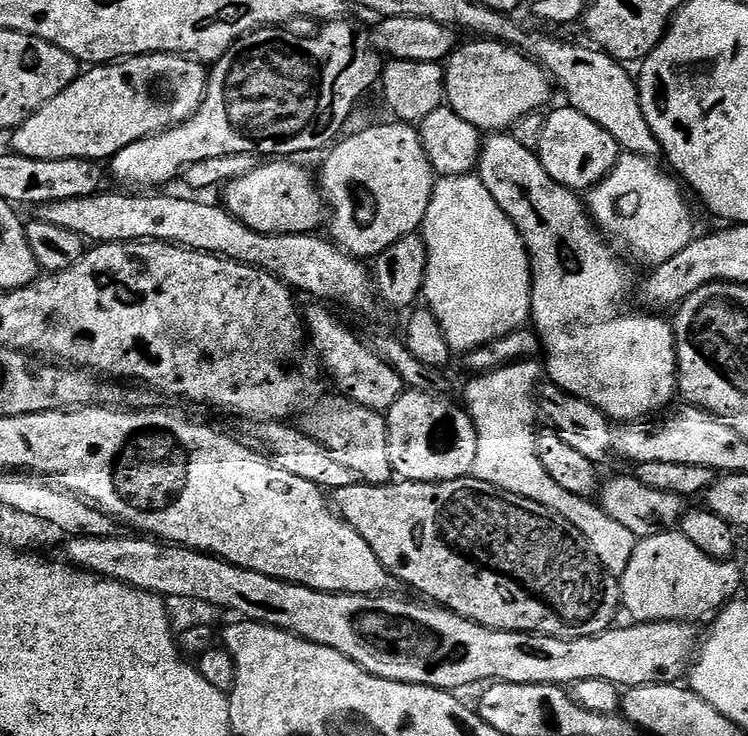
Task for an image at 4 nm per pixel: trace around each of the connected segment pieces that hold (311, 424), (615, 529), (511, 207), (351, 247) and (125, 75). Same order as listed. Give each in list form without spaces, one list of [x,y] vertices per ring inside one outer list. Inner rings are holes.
[[[347,398],[324,400],[302,423],[302,430],[314,438],[342,466],[350,466],[366,484],[386,484],[393,479],[388,445],[388,422],[381,413],[375,412]]]
[[[535,359],[518,360],[515,364],[504,364],[491,372],[473,375],[471,379],[464,388],[463,400],[476,427],[476,453],[471,475],[482,482],[490,482],[490,486],[518,494],[518,498],[530,498],[530,502],[546,506],[553,517],[574,526],[583,534],[585,542],[592,547],[592,553],[608,575],[617,578],[623,576],[626,566],[630,566],[638,537],[626,530],[622,522],[614,522],[614,518],[610,518],[599,503],[562,490],[543,469],[535,453],[538,431],[536,394],[542,380],[541,365]]]
[[[492,134],[483,141],[480,150],[478,175],[480,181],[486,186],[486,190],[490,190],[490,194],[496,199],[500,209],[507,214],[510,222],[516,227],[518,234],[524,240],[524,249],[528,252],[528,263],[532,265],[532,311],[530,320],[535,331],[539,333],[540,343],[543,345],[542,357],[544,356],[544,360],[542,359],[542,364],[546,369],[547,379],[562,390],[590,402],[590,406],[602,410],[604,415],[612,422],[627,422],[647,418],[669,407],[678,392],[676,334],[673,325],[669,321],[667,324],[660,316],[643,316],[640,312],[620,312],[620,303],[627,298],[628,291],[632,288],[632,272],[616,257],[615,250],[617,251],[617,249],[609,243],[605,233],[596,227],[585,201],[571,188],[554,182],[554,178],[550,178],[550,174],[546,174],[539,155],[533,149],[526,147],[522,141],[517,140],[515,135],[512,134]]]
[[[391,123],[364,128],[353,136],[345,135],[327,153],[329,156],[324,160],[324,169],[318,172],[320,190],[330,209],[330,219],[326,224],[326,228],[332,231],[330,239],[336,247],[357,258],[375,258],[386,250],[386,246],[398,242],[398,238],[417,231],[423,225],[424,215],[430,206],[432,187],[438,179],[426,158],[419,131],[410,124]]]
[[[152,52],[149,56],[129,56],[110,64],[92,66],[62,94],[50,98],[28,116],[17,128],[11,129],[11,151],[17,156],[35,160],[61,160],[78,158],[93,162],[108,162],[130,142],[138,142],[146,136],[166,132],[177,124],[184,124],[200,109],[206,87],[206,68],[201,61],[186,56],[173,56],[171,52]]]

